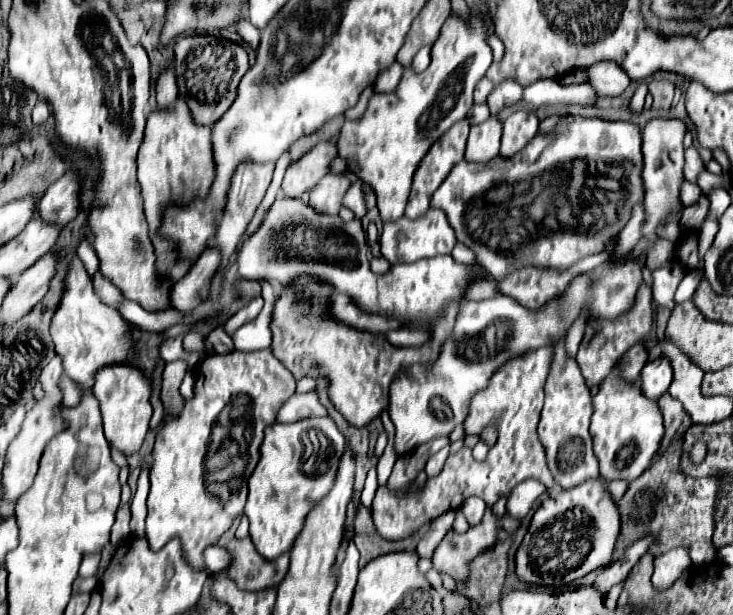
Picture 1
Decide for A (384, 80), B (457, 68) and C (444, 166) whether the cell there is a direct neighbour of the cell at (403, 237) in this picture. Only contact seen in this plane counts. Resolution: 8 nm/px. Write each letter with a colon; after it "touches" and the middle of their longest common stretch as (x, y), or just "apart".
A: apart
B: touches (394, 220)
C: touches (416, 217)

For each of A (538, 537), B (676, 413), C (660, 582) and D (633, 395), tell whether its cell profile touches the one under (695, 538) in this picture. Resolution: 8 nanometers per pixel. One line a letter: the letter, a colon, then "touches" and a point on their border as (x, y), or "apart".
A: touches (619, 520)
B: touches (665, 451)
C: touches (677, 546)
D: touches (641, 474)

